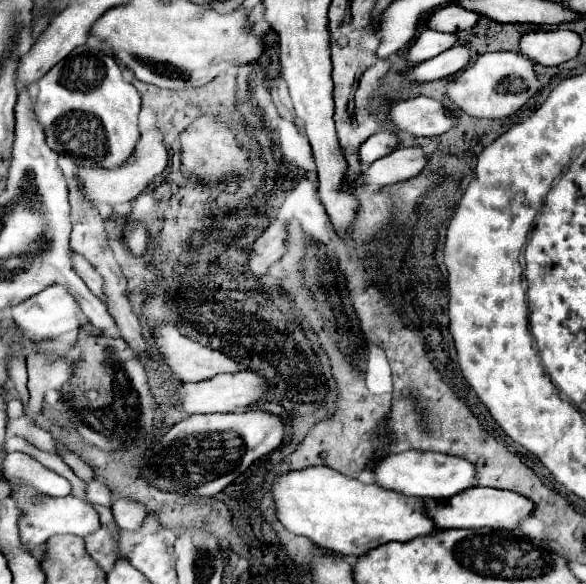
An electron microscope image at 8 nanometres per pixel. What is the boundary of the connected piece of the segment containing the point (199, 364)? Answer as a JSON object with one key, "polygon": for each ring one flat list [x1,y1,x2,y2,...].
{"polygon":[[158,323,152,335,156,339,156,345,158,345,156,351,158,351,160,359,162,359,162,363,170,369,170,373,172,373,172,377,176,381,182,381,182,383,186,383,186,381,202,381,202,379,210,379,210,377,214,377,218,373,236,373,236,371,244,371,246,369,244,365,238,365,234,359,226,357,224,353,190,341,188,337,184,337,178,331,178,327,174,327,170,323]]}

